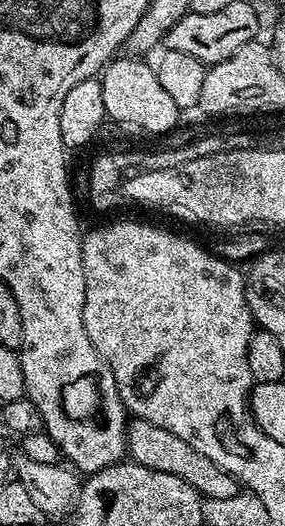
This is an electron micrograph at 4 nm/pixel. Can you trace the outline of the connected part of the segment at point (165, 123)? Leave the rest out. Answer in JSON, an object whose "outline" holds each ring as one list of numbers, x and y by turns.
{"outline":[[126,55,116,56,107,62,101,74,101,96,105,98,105,111,108,118,113,121,119,121,120,124,132,129,144,129,147,133,167,133,181,117,181,110,177,103,173,103,172,97,161,87,161,79,157,79,154,68,150,64,146,65,146,60,136,59,134,56]]}

